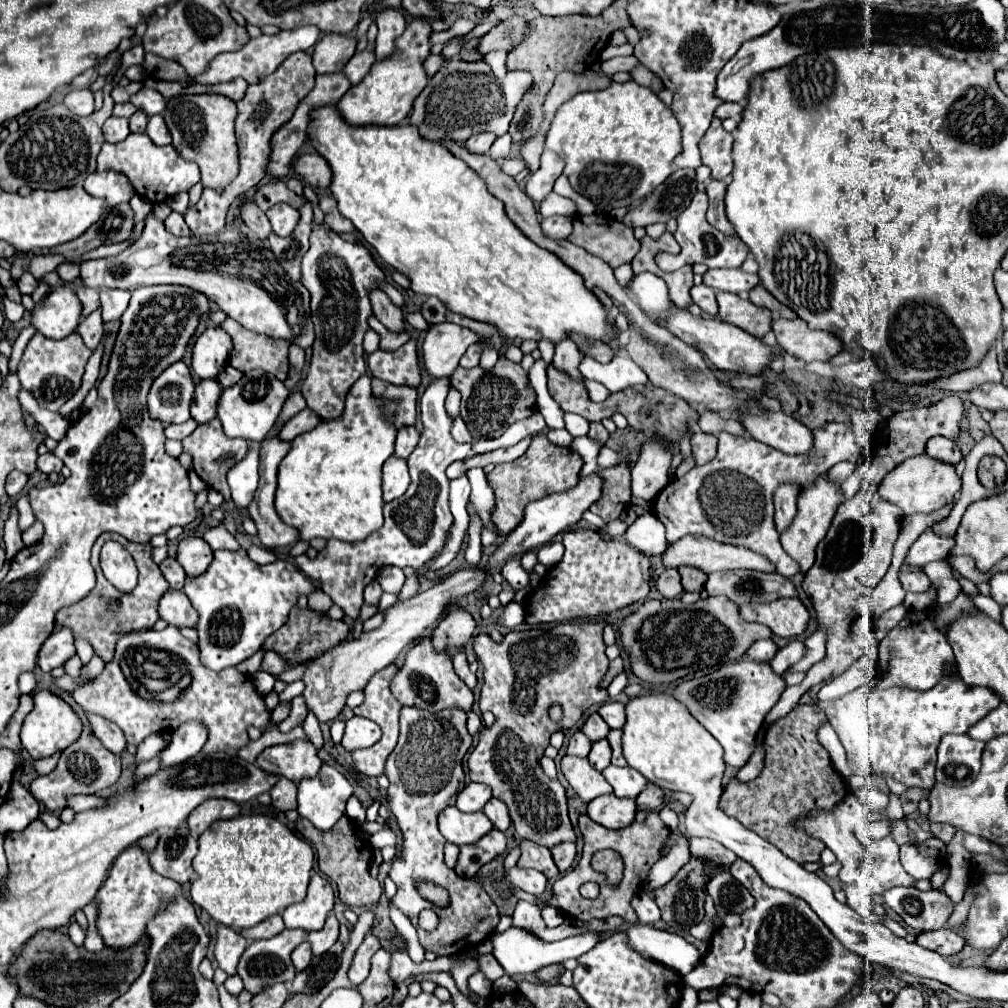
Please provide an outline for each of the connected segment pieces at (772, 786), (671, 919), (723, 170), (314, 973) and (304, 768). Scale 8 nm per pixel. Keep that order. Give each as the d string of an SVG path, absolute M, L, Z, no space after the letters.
M798 704L786 718L770 724L764 736L766 760L760 776L750 782L730 778L720 798L720 810L730 818L740 818L746 828L772 842L798 864L820 862L820 854L826 846L824 842L794 830L794 826L790 826L792 820L812 808L832 808L848 794L844 778L834 772L826 748L818 742L816 734L824 722L826 714L818 706Z
M690 856L690 860L676 872L676 876L668 884L664 884L662 888L658 888L654 892L654 900L656 900L656 904L662 912L662 920L668 924L670 930L674 930L678 934L682 934L690 926L700 924L704 920L704 900L706 900L708 878L712 874L716 874L718 870L728 870L728 866L724 866L724 864L716 864L710 870L706 870L706 866L708 864L704 860L698 860L698 858Z
M712 118L712 124L699 143L702 164L712 170L714 180L724 180L734 170L732 160L734 136L722 128L720 118Z
M340 926L340 938L338 942L322 956L314 956L312 958L312 966L298 972L292 984L294 992L306 992L306 994L314 994L318 992L326 982L330 982L340 966L340 954L348 942L350 930L346 926Z
M294 740L288 744L264 748L258 754L256 764L270 774L278 774L290 780L302 780L316 776L322 760L316 756L316 746L312 742Z

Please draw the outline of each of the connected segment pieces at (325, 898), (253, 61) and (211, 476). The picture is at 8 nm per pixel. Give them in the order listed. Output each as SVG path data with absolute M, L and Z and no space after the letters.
M314 874L310 878L308 896L298 904L288 906L282 912L282 918L286 928L304 928L306 932L312 932L324 926L324 920L332 912L332 906L334 906L334 892L330 882Z
M300 26L294 30L282 30L276 36L260 36L260 38L252 38L242 50L238 52L224 52L218 54L214 58L214 62L210 62L208 70L204 74L200 74L198 78L192 78L198 84L222 84L222 82L230 82L234 78L244 78L248 84L258 84L264 78L268 78L280 64L284 58L288 58L292 52L298 50L308 50L310 46L316 44L320 36L320 30L316 26Z
M214 418L206 424L200 424L190 436L186 436L182 440L182 446L184 446L184 452L188 452L194 458L192 462L194 472L206 482L206 486L218 490L224 496L224 500L230 504L230 490L226 484L226 474L232 466L236 466L248 454L248 442L244 438L228 438L222 430L220 420Z

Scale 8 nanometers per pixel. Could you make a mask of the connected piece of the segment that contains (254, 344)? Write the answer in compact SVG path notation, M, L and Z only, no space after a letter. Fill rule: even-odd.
M226 318L220 324L222 330L226 330L232 336L234 350L228 360L230 366L238 368L240 372L250 370L266 370L274 374L278 380L286 380L288 374L288 344L286 340L274 340L256 332L246 330L232 318Z

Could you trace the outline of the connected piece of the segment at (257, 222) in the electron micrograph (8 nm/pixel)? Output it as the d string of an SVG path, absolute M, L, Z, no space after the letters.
M242 202L242 204L240 204L240 210L242 210L242 220L244 220L244 224L246 224L260 240L268 240L272 228L270 228L270 222L268 222L266 214L264 214L254 202Z

